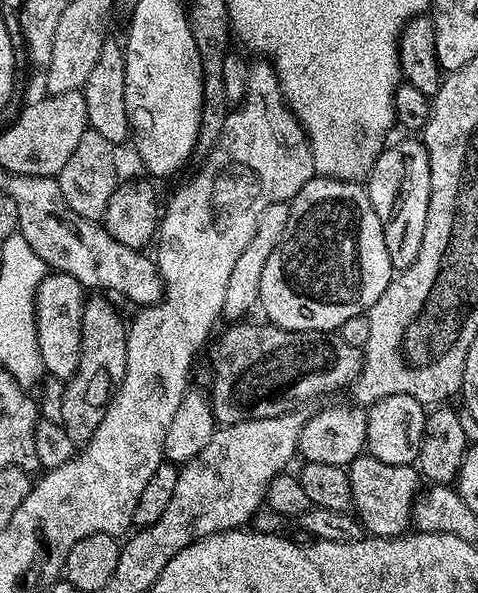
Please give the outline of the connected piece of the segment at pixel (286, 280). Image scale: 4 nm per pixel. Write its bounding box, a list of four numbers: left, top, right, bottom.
[259,177,394,332]

